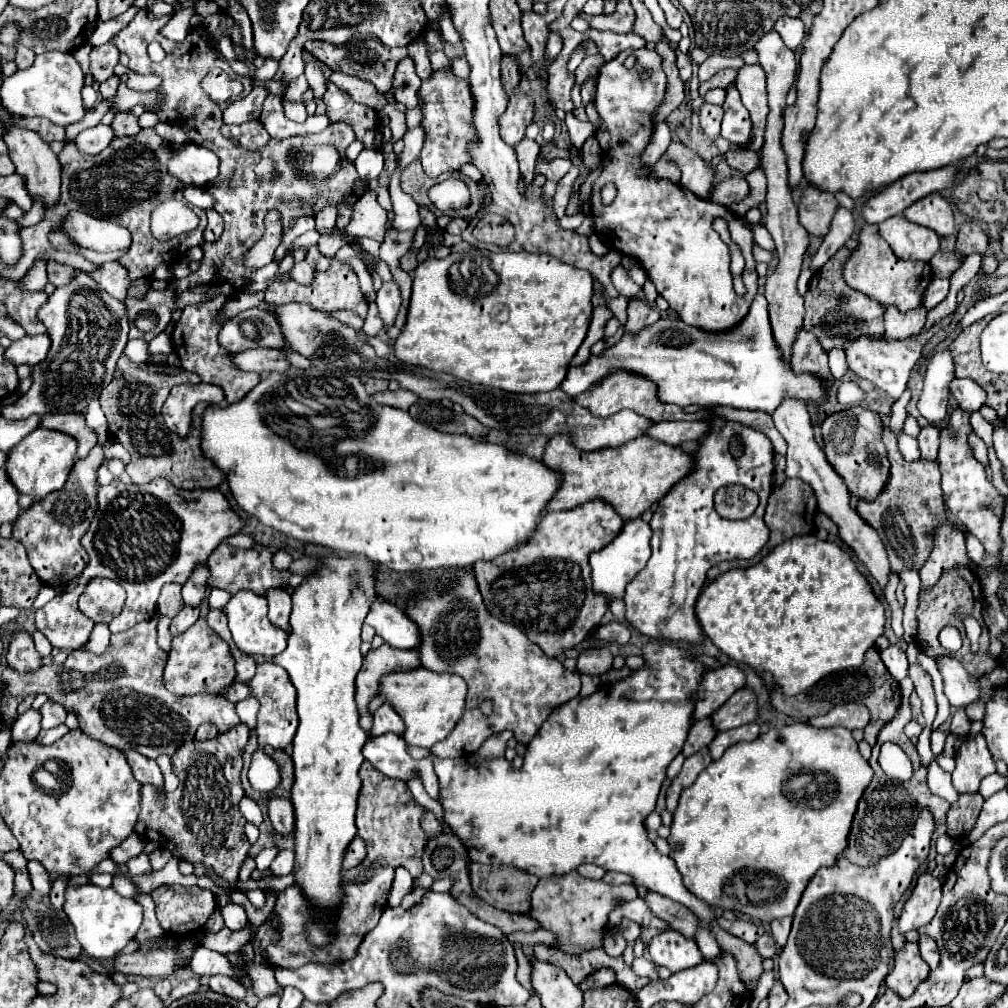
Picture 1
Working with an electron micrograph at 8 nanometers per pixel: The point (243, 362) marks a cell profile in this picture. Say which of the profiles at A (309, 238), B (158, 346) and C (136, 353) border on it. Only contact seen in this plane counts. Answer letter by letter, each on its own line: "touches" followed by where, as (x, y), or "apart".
A: apart
B: apart
C: apart

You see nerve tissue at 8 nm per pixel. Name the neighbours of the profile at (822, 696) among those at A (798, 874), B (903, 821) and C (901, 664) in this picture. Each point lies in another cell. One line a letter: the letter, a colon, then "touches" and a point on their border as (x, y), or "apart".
A: touches (802, 722)
B: touches (885, 724)
C: touches (887, 668)

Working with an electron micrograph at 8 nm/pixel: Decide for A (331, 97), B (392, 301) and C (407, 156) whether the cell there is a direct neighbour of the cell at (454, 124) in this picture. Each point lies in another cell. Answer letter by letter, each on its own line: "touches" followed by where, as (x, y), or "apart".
A: apart
B: apart
C: touches (423, 139)

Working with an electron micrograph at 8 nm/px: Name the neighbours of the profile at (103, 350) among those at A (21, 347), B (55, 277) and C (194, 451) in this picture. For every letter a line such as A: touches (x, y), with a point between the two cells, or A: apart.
A: touches (47, 352)
B: touches (65, 284)
C: touches (112, 377)

